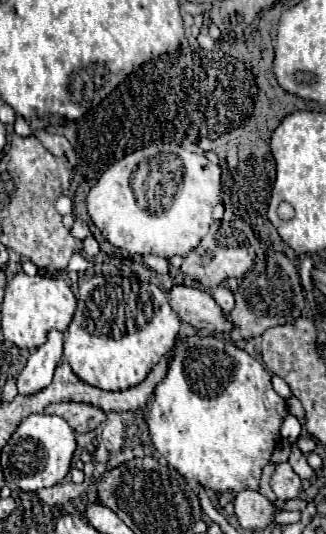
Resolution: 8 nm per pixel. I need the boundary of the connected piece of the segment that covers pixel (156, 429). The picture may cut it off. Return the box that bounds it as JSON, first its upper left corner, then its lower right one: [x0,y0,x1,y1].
[147,332,287,494]

